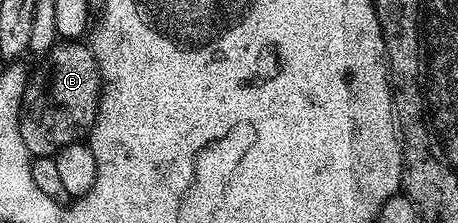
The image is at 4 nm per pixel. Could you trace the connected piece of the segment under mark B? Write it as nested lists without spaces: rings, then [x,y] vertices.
[[[61,39],[53,45],[47,53],[48,65],[31,73],[30,100],[36,104],[53,104],[56,108],[31,108],[25,106],[20,110],[20,129],[22,142],[26,142],[29,156],[55,157],[56,152],[66,144],[83,141],[92,130],[92,123],[96,120],[97,102],[100,99],[100,71],[96,66],[96,59],[91,47],[80,40]]]

